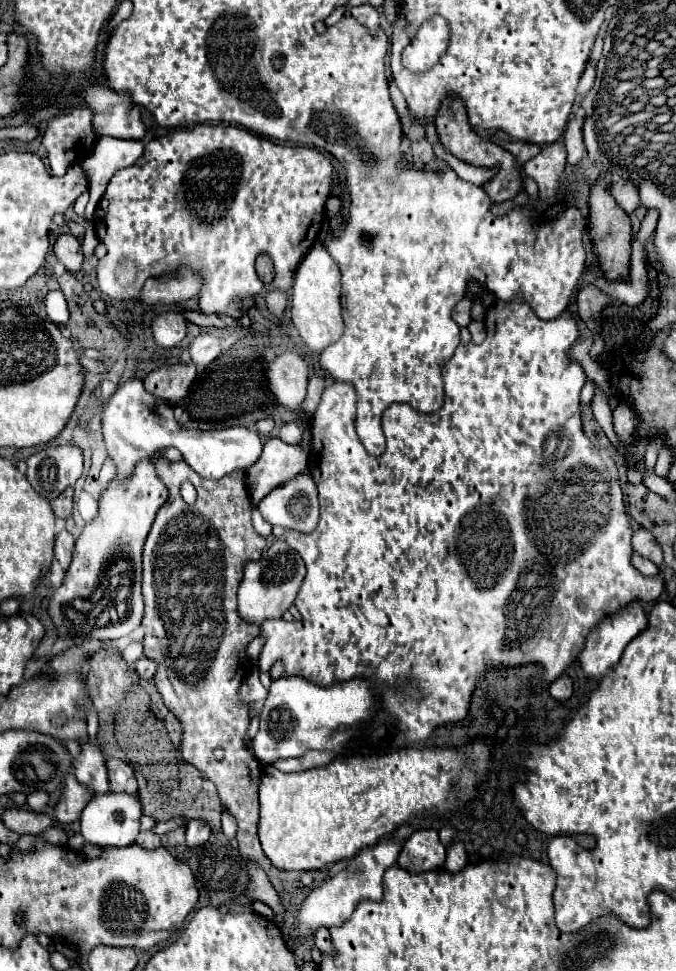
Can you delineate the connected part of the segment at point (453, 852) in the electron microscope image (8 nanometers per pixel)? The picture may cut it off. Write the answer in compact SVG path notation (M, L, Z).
M455 841L453 847L447 849L447 859L445 859L445 869L447 871L461 871L467 865L467 851L463 843Z

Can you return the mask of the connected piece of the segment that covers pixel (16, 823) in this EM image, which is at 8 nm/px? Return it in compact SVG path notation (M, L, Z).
M7 809L1 815L1 821L7 829L15 831L15 833L31 833L31 835L39 835L41 831L45 831L49 825L53 825L51 817L47 813L25 813L21 809Z

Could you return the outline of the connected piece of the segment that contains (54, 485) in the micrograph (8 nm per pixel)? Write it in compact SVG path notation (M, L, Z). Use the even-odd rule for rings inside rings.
M77 445L47 447L27 459L27 479L47 501L61 495L83 473L83 451Z

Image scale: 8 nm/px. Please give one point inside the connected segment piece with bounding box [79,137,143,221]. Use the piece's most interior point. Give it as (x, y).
(109, 155)

